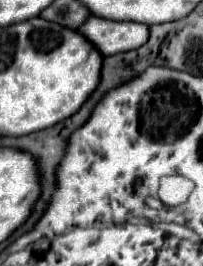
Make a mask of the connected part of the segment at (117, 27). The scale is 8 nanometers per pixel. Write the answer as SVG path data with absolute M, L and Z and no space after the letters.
M90 16L78 32L102 54L112 56L128 50L136 50L146 42L146 32L150 28L136 22L112 22Z

